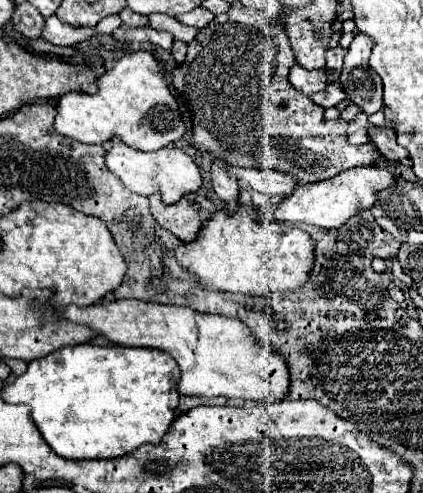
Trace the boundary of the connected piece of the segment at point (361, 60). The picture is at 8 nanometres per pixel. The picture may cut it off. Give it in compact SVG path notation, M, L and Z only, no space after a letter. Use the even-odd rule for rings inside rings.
M357 34L349 46L349 54L345 56L343 74L341 74L341 88L347 94L347 100L357 104L367 116L375 114L383 106L383 102L379 100L369 100L369 98L381 98L383 94L383 88L379 88L379 78L377 74L371 72L369 66L371 50L373 50L373 38L365 34ZM365 80L371 86L365 86ZM365 88L369 90L367 94L371 96L365 96Z

